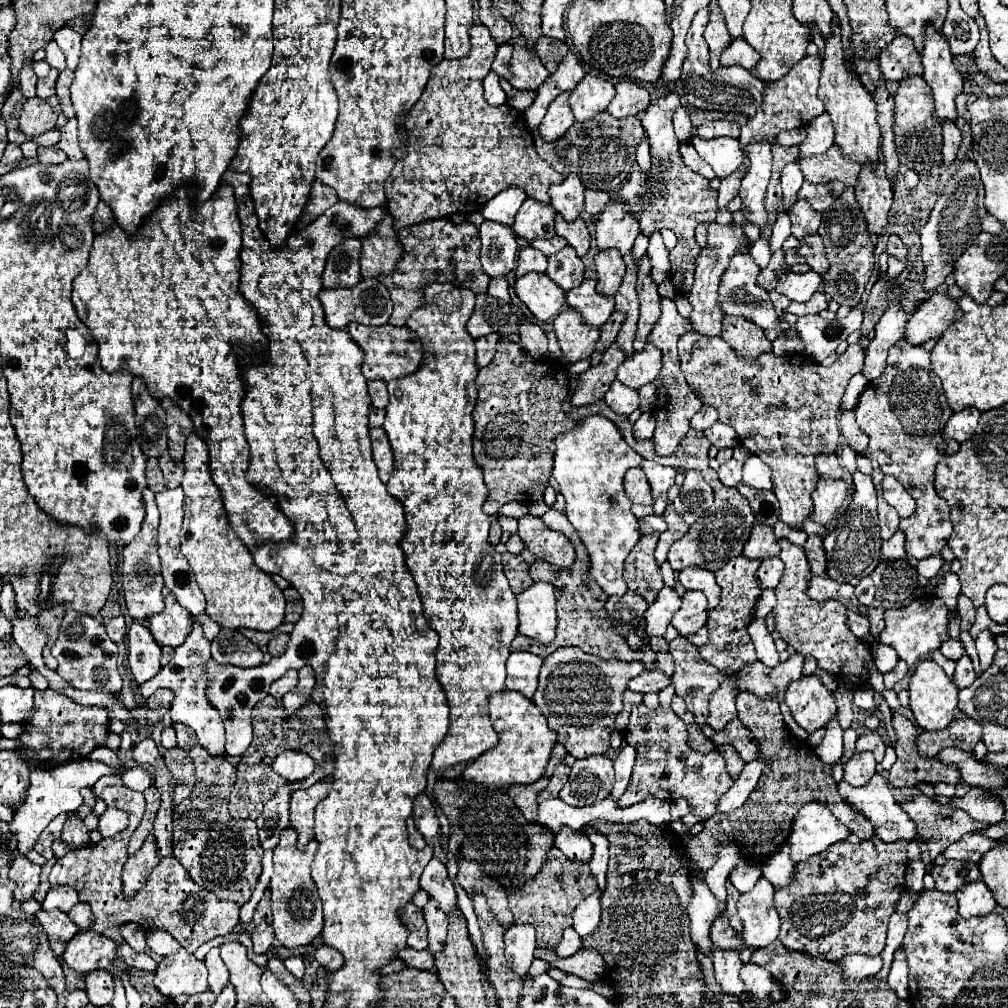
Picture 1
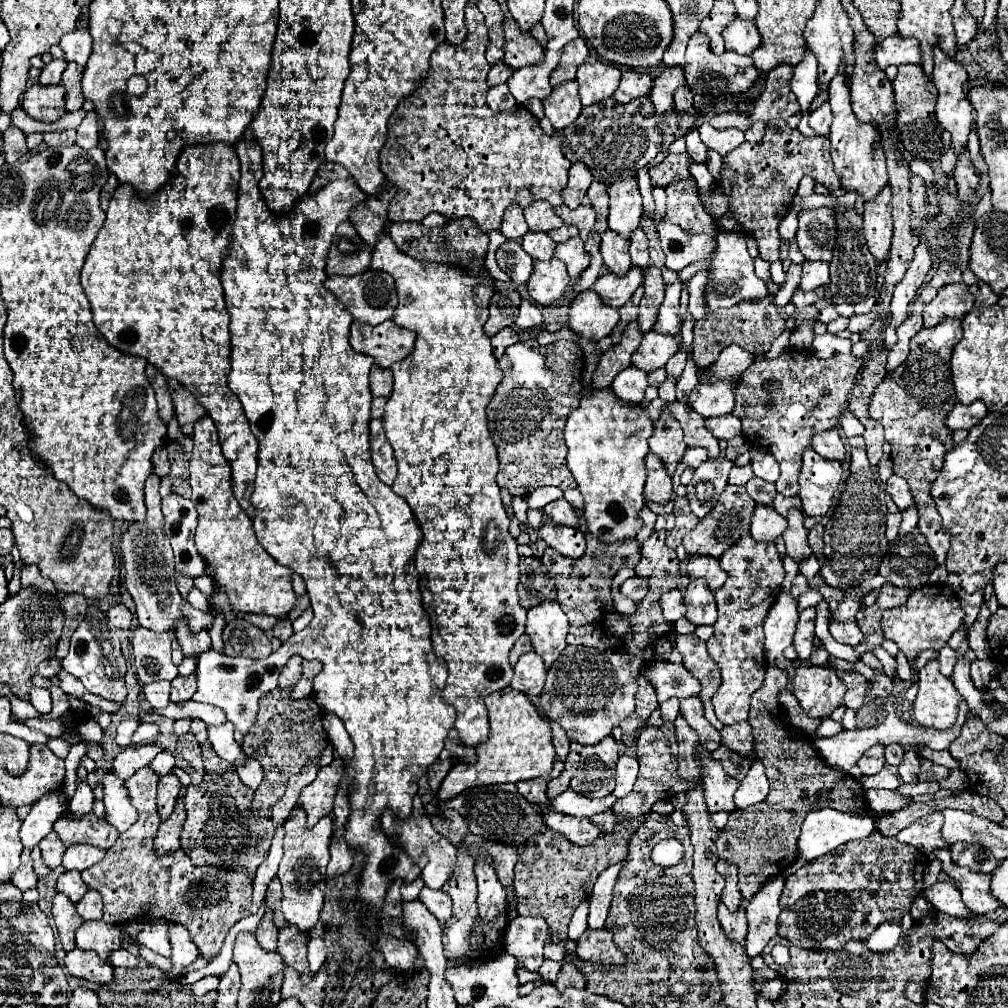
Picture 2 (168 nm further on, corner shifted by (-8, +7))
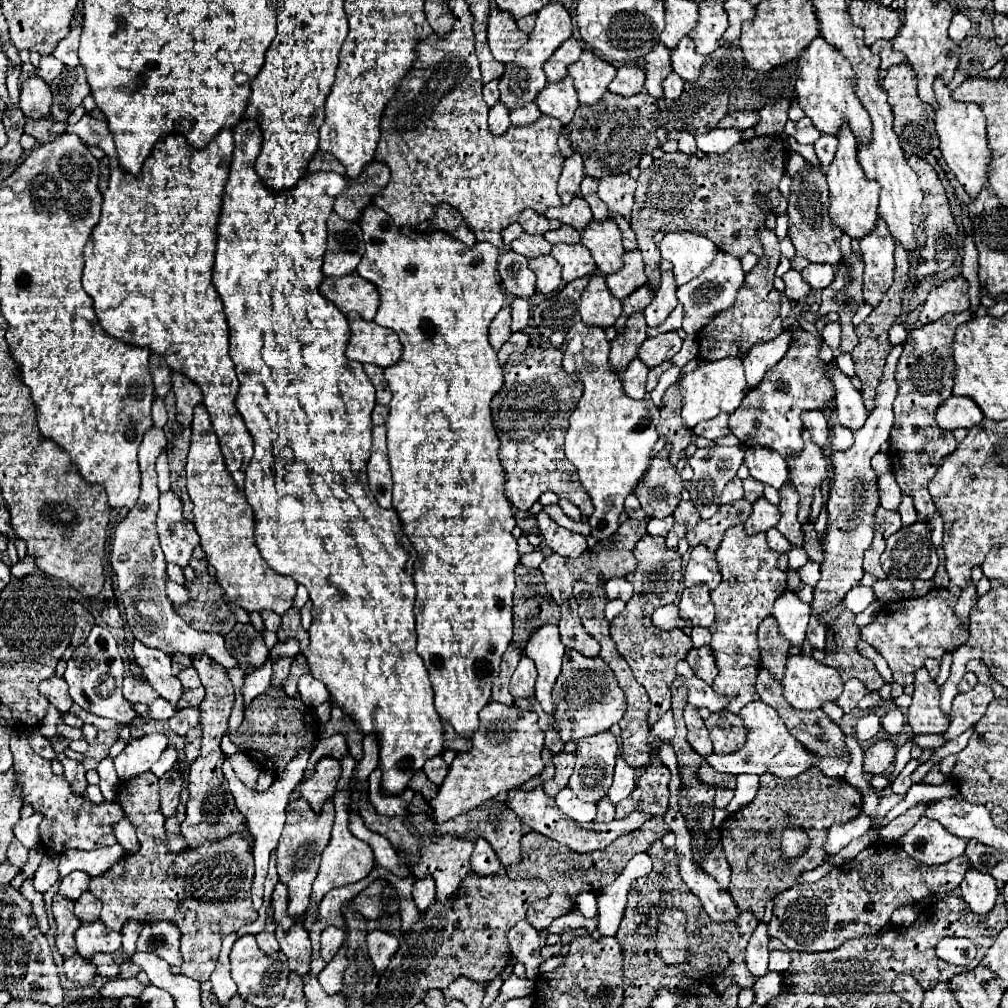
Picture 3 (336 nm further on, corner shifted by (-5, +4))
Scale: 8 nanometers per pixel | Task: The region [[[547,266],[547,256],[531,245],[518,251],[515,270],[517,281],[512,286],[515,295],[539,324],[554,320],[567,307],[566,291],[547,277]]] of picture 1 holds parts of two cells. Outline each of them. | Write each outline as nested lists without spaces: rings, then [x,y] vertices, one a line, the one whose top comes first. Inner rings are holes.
[[[528,245],[518,251],[515,275],[517,278],[527,275],[527,273],[546,273],[548,258],[541,251]]]
[[[527,273],[516,280],[515,284],[512,285],[515,288],[515,295],[527,306],[539,324],[547,323],[550,319],[554,320],[556,315],[566,309],[566,291],[559,288],[555,281],[547,277],[546,273]]]

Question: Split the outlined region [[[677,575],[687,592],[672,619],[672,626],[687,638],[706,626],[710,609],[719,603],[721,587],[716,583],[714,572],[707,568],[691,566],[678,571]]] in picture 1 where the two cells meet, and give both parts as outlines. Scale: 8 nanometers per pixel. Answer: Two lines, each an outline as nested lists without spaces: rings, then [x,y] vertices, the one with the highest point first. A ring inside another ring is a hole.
[[[691,566],[678,571],[677,579],[687,591],[696,590],[704,593],[708,599],[709,610],[715,608],[720,600],[721,587],[716,583],[714,572],[707,568]]]
[[[687,591],[682,597],[679,611],[672,619],[672,626],[679,631],[680,636],[687,638],[706,626],[709,611],[708,599],[704,593]]]

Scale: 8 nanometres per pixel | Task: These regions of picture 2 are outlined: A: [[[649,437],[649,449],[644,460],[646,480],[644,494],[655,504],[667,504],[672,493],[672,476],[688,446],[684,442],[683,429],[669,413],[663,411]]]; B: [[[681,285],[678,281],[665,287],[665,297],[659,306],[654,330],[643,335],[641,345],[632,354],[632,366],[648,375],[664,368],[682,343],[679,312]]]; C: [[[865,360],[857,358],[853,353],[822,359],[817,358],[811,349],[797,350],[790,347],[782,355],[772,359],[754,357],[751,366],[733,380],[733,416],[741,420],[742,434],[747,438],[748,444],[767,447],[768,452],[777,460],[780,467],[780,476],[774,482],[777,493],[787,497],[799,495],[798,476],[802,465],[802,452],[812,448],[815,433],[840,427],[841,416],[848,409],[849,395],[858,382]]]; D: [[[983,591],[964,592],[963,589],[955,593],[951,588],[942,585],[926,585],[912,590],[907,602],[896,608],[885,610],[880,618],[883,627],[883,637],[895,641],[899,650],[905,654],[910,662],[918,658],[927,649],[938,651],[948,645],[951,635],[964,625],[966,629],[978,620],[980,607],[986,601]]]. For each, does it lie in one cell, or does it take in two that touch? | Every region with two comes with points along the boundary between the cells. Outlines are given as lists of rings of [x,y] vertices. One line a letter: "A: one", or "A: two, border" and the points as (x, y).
A: two, border (650, 453), (659, 458), (670, 477)
B: two, border (654, 331), (672, 335), (680, 344)
C: one
D: two, border (956, 593), (960, 607), (963, 610), (963, 624)

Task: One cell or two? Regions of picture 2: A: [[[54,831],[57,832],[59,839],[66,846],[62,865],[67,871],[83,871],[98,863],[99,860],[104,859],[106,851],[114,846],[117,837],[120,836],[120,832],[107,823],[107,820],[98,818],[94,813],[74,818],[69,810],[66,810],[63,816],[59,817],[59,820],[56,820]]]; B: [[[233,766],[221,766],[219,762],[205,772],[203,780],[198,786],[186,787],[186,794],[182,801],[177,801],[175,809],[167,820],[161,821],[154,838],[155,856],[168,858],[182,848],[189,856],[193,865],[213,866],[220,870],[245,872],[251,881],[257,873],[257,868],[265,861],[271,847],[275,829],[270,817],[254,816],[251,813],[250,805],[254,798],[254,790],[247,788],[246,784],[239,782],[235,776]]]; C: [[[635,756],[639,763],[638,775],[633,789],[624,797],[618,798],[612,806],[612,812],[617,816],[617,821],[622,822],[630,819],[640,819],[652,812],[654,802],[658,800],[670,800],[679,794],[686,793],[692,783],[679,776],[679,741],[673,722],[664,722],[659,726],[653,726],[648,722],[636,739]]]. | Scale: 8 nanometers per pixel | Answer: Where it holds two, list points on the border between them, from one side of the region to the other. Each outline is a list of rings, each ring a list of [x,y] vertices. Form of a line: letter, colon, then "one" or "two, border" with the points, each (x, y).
A: two, border (66, 847), (73, 843), (90, 844), (100, 847), (105, 851)
B: two, border (183, 801), (185, 818), (180, 829), (180, 847)
C: one

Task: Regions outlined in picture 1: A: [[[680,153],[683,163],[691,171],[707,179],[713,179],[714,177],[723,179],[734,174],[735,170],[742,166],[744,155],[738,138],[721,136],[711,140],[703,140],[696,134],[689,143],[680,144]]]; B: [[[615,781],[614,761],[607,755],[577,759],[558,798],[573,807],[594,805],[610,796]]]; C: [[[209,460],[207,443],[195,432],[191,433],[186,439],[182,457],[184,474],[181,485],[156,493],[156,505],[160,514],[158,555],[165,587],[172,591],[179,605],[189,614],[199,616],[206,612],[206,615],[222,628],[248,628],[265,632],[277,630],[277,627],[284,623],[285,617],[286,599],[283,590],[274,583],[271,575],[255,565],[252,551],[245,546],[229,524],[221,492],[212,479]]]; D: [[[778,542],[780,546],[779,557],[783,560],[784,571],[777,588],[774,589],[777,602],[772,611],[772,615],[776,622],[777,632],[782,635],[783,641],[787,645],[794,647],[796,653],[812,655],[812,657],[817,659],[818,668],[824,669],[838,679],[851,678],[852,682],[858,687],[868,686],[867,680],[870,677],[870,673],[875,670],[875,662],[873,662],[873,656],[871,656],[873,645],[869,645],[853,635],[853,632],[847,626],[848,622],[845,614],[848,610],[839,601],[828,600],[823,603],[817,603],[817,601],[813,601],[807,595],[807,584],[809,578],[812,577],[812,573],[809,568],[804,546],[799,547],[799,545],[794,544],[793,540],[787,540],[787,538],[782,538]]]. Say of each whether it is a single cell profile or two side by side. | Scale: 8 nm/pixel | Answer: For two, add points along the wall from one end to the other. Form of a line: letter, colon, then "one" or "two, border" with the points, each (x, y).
A: two, border (689, 142), (711, 167), (716, 176)
B: one
C: two, border (180, 485), (183, 517), (179, 529), (179, 550), (204, 596), (205, 611)
D: one

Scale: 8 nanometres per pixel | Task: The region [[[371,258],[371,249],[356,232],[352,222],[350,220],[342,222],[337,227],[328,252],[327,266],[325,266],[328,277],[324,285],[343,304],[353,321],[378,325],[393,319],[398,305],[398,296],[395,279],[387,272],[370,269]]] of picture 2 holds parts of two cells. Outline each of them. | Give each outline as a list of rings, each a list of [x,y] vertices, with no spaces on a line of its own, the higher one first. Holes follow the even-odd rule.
[[[350,220],[337,227],[328,252],[325,272],[328,276],[363,274],[370,269],[372,251],[356,232]]]
[[[368,269],[363,274],[328,276],[324,285],[343,304],[353,321],[378,325],[393,319],[398,305],[398,296],[395,279],[387,272]]]

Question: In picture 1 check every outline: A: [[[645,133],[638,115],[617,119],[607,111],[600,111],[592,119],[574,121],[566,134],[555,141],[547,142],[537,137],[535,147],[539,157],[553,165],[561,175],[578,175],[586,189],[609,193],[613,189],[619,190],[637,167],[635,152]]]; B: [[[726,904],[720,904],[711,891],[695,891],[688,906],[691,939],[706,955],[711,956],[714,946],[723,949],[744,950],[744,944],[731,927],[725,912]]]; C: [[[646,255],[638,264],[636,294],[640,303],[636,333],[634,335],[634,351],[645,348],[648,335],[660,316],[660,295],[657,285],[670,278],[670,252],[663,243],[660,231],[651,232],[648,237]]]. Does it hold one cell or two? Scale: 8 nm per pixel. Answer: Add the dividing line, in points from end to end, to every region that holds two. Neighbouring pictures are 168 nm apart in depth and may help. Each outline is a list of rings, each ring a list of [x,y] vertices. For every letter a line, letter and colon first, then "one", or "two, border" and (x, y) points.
A: one
B: two, border (723, 912), (709, 926), (709, 938), (714, 945)
C: two, border (646, 253), (651, 265), (650, 276), (658, 282)

